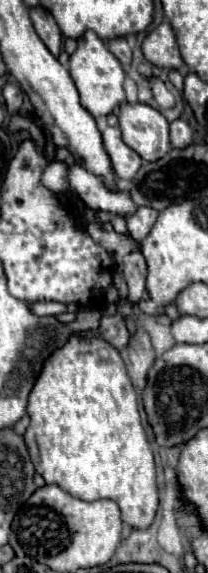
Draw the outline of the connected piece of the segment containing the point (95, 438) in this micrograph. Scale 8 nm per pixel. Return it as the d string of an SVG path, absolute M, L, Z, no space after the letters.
M73 336L65 346L57 348L45 360L43 370L35 380L35 386L29 394L27 414L31 422L23 438L35 470L41 472L47 484L57 482L57 486L71 496L89 502L101 498L115 500L121 508L123 520L133 528L147 528L153 522L159 506L153 452L141 426L133 384L127 376L119 352L109 342L105 342L103 338L83 338L81 348L81 338Z

